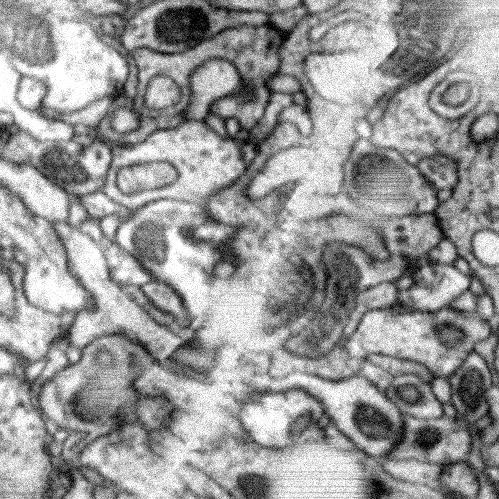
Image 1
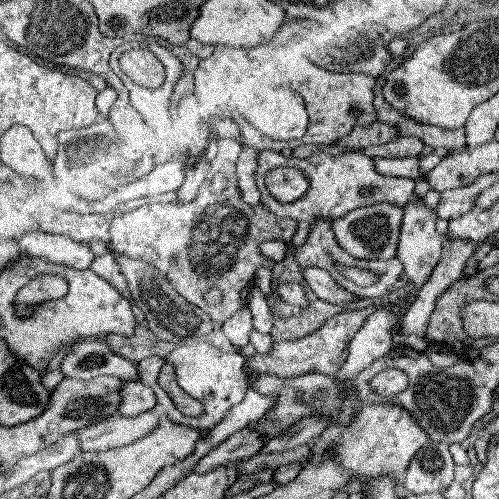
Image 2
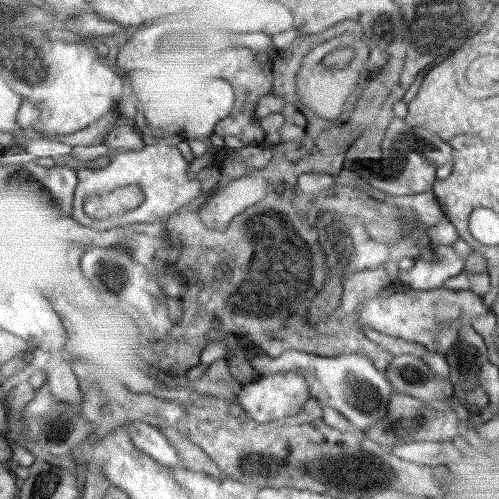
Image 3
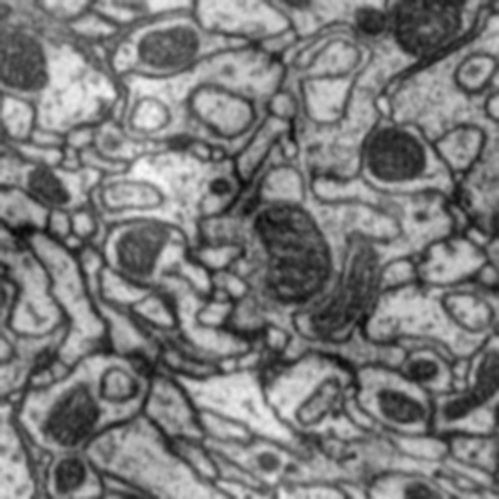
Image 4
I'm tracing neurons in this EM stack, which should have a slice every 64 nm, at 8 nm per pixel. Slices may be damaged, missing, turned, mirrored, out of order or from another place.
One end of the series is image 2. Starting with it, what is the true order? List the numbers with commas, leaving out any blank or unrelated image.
2, 4, 1, 3

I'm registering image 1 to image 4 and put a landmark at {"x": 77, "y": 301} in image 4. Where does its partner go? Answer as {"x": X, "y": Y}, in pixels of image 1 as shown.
{"x": 93, "y": 279}

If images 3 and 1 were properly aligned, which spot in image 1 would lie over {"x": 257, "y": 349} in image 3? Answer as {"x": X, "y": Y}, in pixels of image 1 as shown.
{"x": 256, "y": 369}

